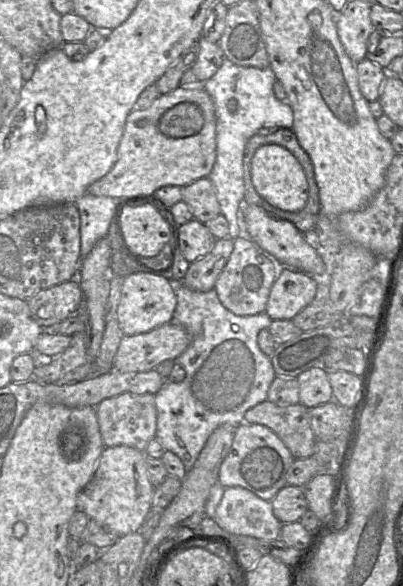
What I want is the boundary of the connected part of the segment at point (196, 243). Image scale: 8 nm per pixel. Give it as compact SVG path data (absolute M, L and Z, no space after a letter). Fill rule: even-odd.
M192 219L180 226L179 248L189 263L211 252L217 239L205 223Z

